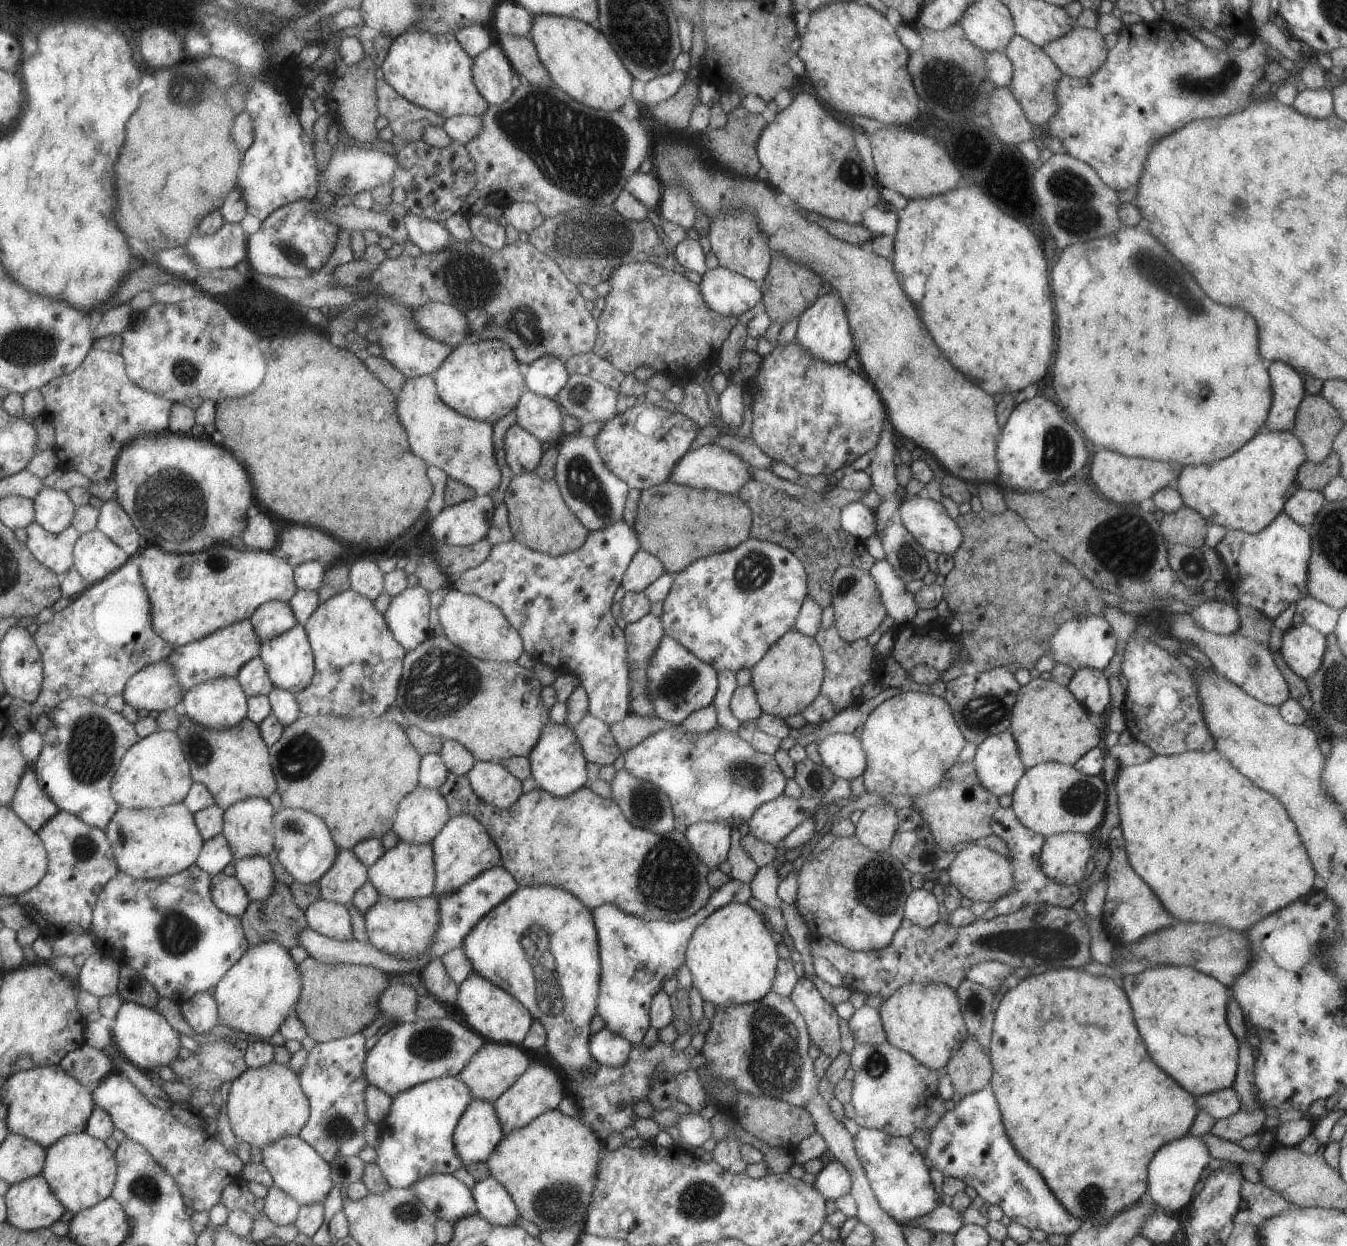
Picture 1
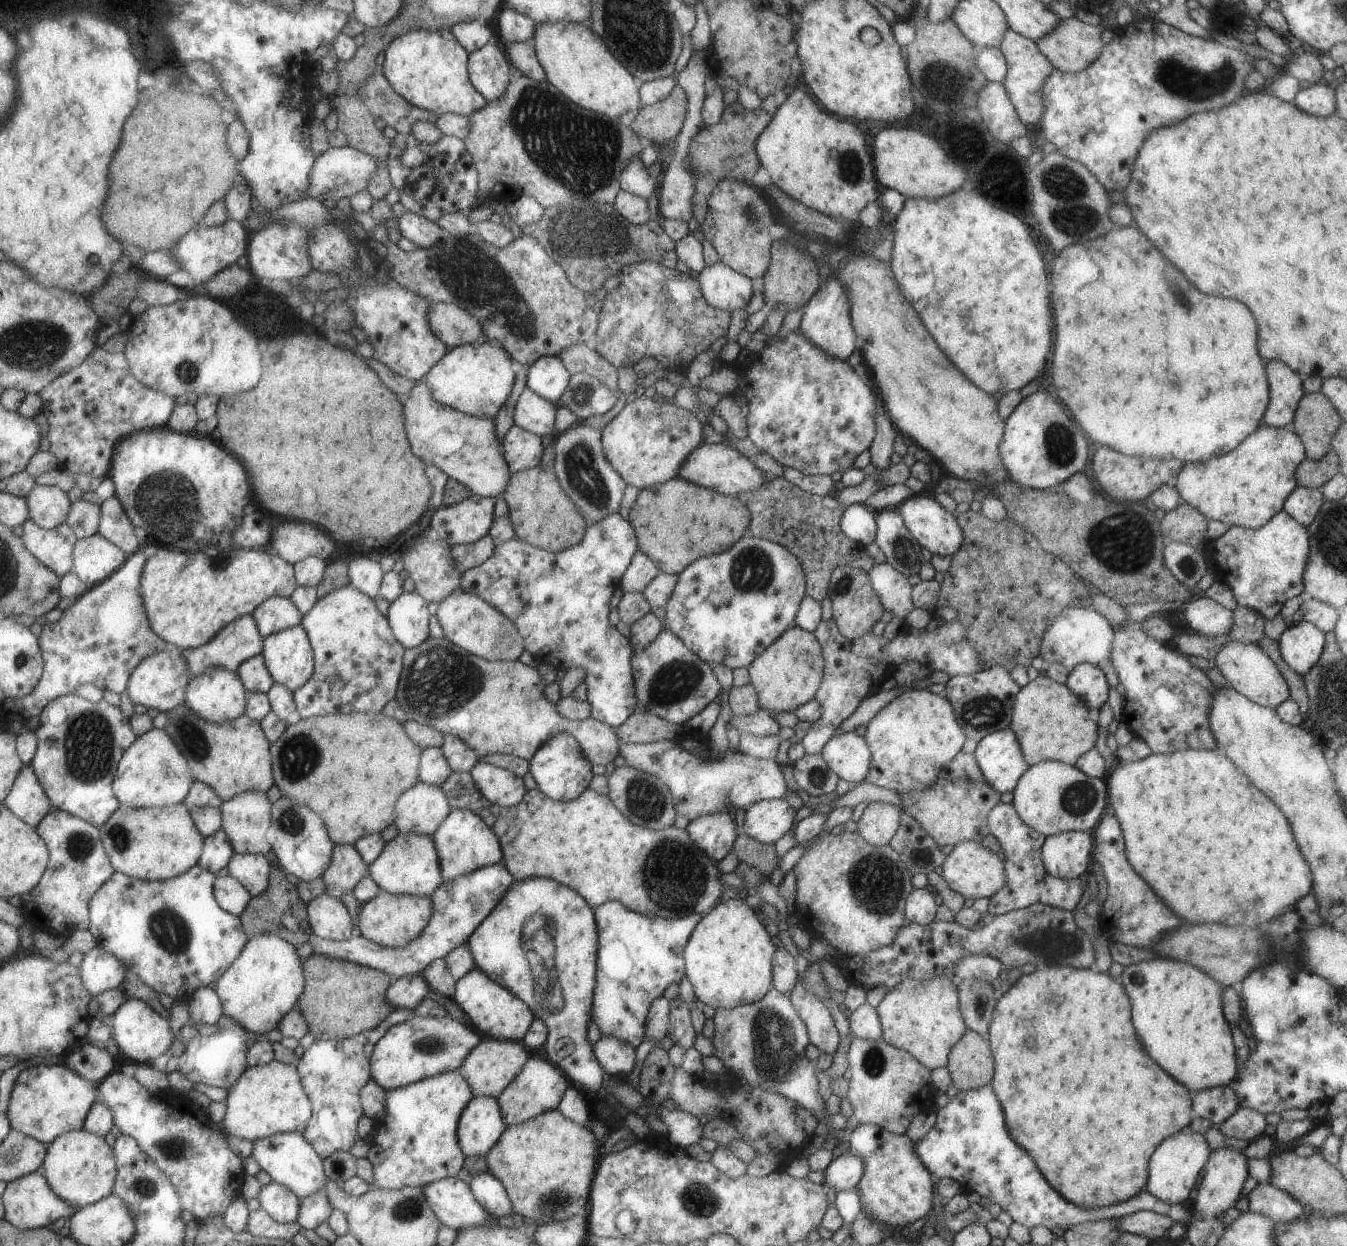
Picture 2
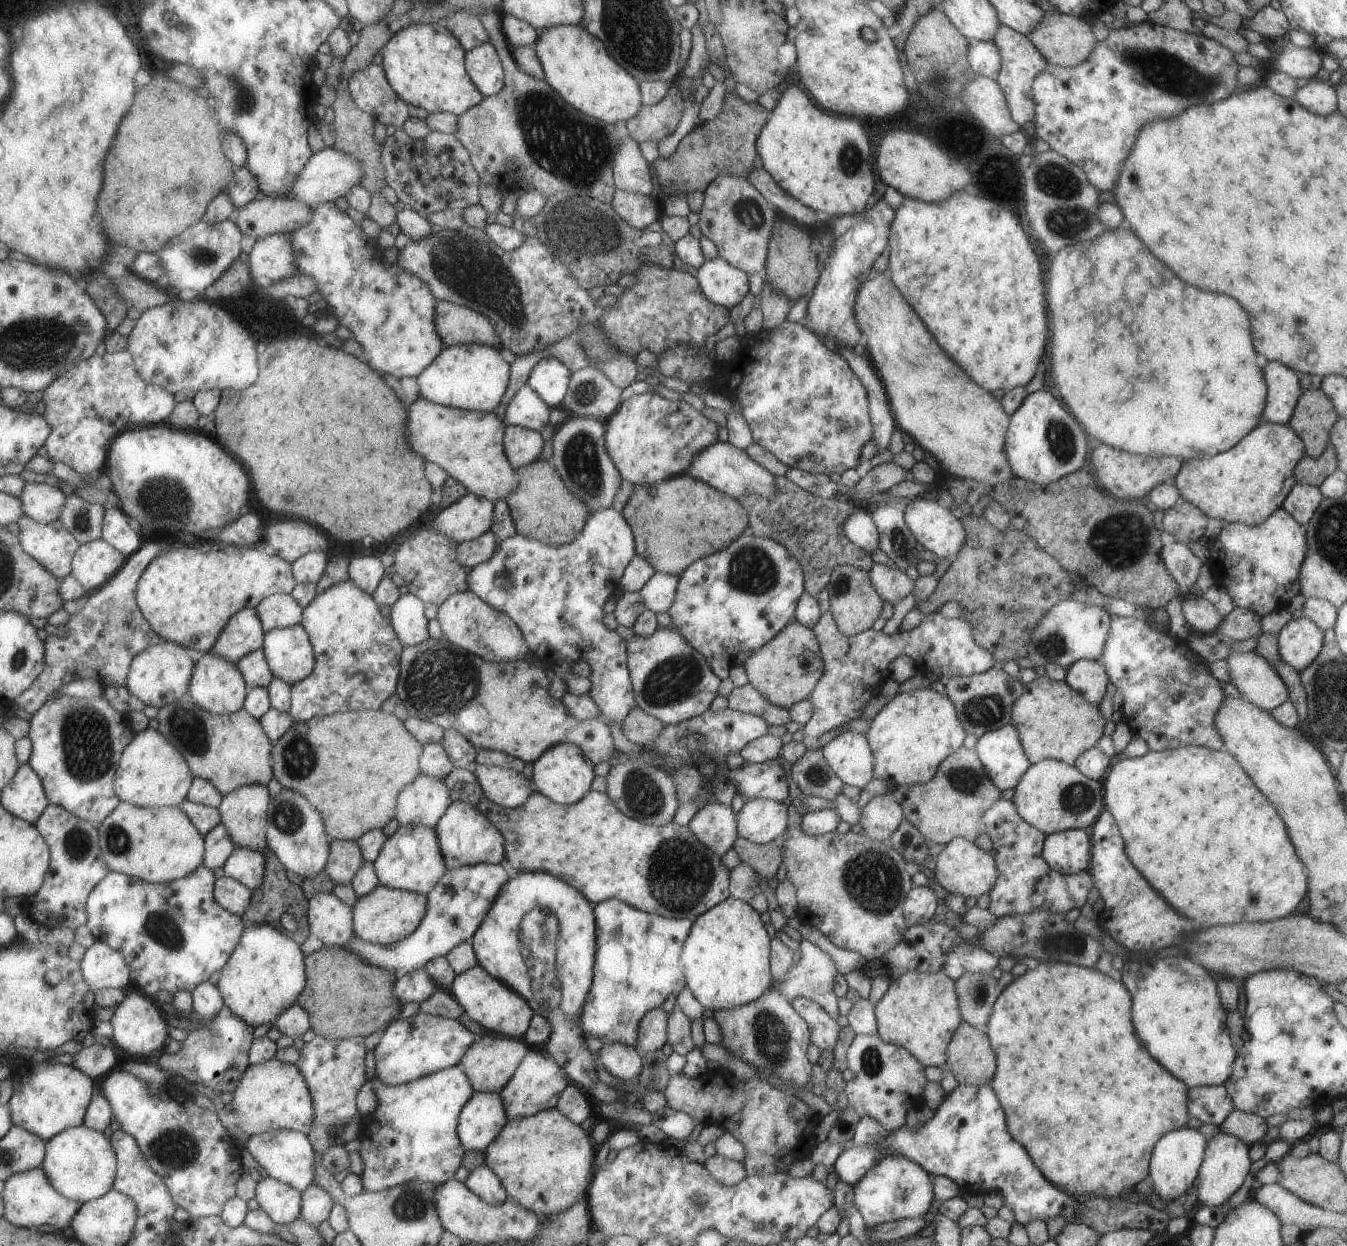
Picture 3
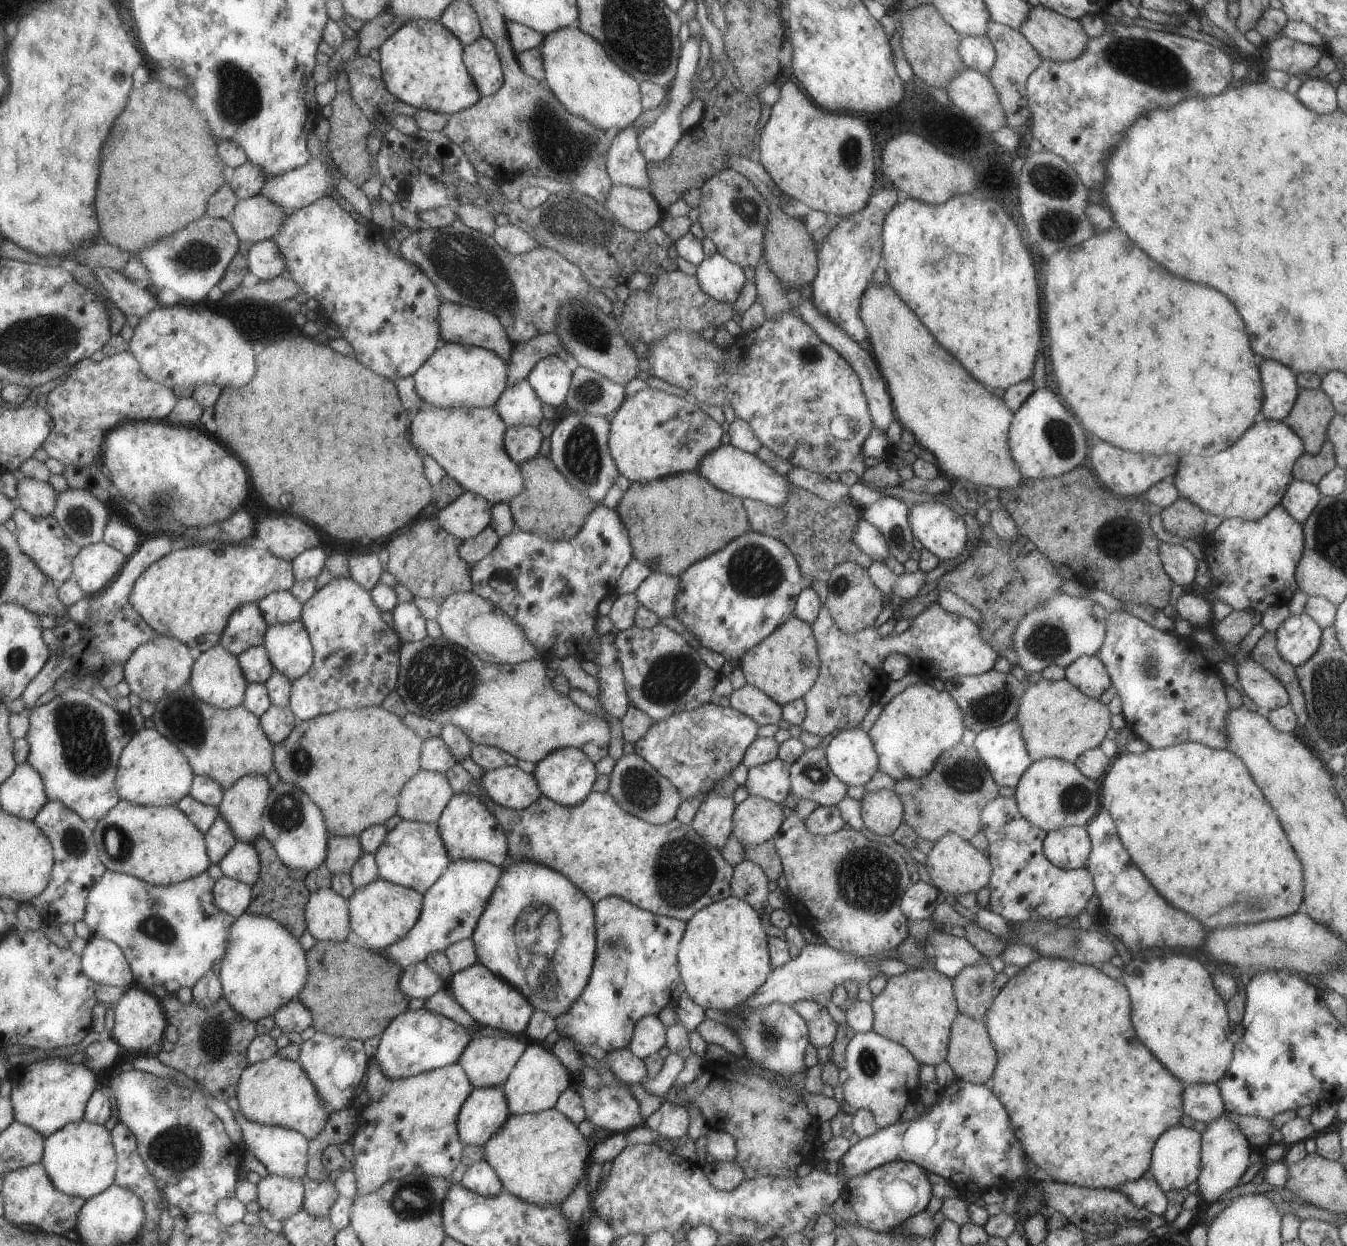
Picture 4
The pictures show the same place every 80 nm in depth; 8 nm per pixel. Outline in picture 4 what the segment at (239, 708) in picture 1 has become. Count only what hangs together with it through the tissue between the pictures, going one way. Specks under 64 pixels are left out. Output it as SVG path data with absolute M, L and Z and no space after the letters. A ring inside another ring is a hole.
M217 644L204 650L193 661L188 685L201 702L218 709L231 709L242 704L247 681L243 678L237 657L229 654L221 645Z

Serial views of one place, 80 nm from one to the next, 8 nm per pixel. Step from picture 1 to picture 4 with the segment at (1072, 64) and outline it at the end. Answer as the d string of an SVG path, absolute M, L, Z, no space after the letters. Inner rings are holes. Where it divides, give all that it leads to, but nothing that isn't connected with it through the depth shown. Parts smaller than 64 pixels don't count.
M1043 5L1032 6L1028 17L1021 23L1019 32L1027 42L1039 53L1042 59L1055 62L1069 62L1076 59L1086 47L1089 37L1085 35L1079 21L1067 18Z

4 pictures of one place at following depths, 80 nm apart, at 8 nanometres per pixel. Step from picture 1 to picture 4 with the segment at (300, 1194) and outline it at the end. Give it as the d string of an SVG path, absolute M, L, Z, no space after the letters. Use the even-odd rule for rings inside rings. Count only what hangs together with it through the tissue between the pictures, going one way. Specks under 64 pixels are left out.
M239 1111L234 1113L234 1120L241 1129L245 1148L265 1166L269 1175L289 1177L301 1181L302 1183L306 1180L306 1162L309 1141L305 1136L299 1134L297 1131L281 1128L277 1125L260 1125L248 1121Z

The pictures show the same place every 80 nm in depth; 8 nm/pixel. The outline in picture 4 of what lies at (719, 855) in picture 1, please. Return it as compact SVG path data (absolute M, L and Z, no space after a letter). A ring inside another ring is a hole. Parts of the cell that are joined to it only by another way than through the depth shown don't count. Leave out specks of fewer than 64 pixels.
M709 796L695 812L689 826L718 851L732 834L732 814L735 806L731 798Z

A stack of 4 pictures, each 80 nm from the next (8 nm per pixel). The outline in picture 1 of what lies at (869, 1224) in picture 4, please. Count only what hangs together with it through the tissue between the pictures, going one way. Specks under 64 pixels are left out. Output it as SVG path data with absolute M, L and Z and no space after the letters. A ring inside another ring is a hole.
M860 1127L852 1139L878 1206L896 1220L899 1226L938 1207L939 1197L929 1177L929 1166L909 1137L892 1137L875 1129Z

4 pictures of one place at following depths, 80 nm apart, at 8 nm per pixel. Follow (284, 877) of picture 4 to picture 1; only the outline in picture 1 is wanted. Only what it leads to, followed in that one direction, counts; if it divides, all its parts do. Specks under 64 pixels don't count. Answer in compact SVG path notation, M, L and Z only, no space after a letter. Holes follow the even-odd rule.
M277 881L274 882L274 891L264 901L249 901L240 921L249 946L271 940L287 951L297 945L296 934L307 927L304 911L295 906L289 887Z

